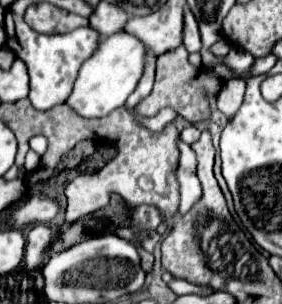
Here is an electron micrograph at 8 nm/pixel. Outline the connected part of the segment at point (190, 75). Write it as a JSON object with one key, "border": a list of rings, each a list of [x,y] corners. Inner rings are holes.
{"border":[[[185,46],[167,52],[165,56],[157,58],[157,74],[155,74],[155,86],[151,90],[151,94],[147,98],[143,98],[137,106],[135,106],[135,114],[143,116],[143,118],[151,118],[155,116],[159,110],[163,108],[175,108],[189,124],[197,124],[197,122],[205,122],[209,118],[209,104],[207,104],[207,96],[217,96],[221,90],[221,80],[211,78],[205,70],[201,68],[193,68],[187,60],[187,50]]]}

